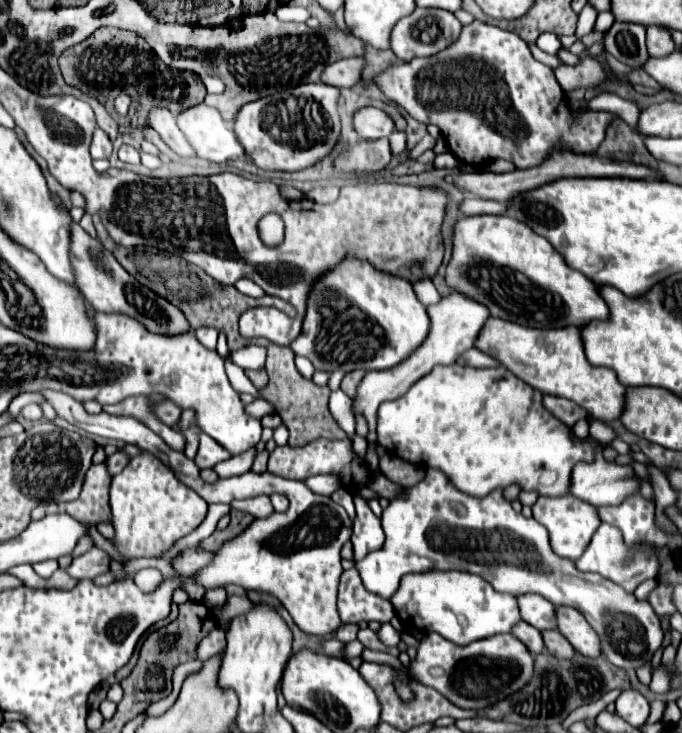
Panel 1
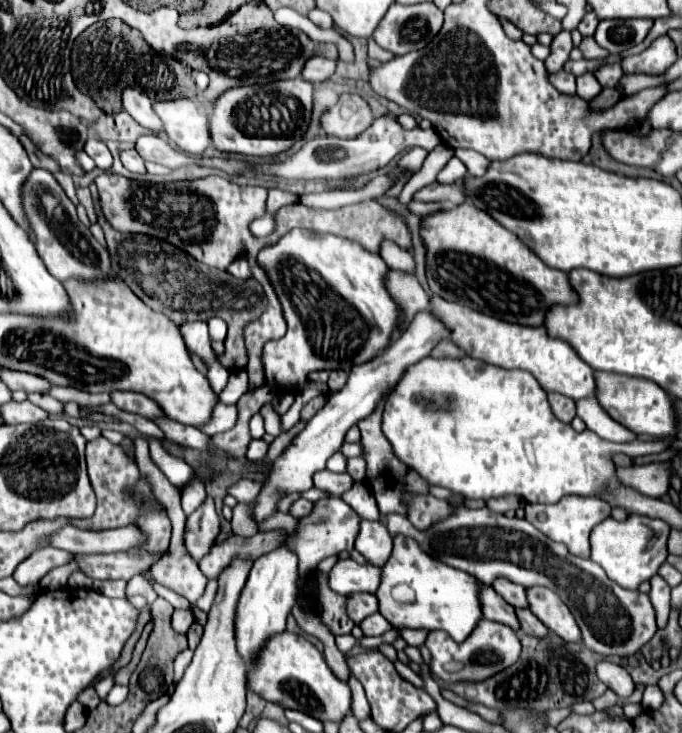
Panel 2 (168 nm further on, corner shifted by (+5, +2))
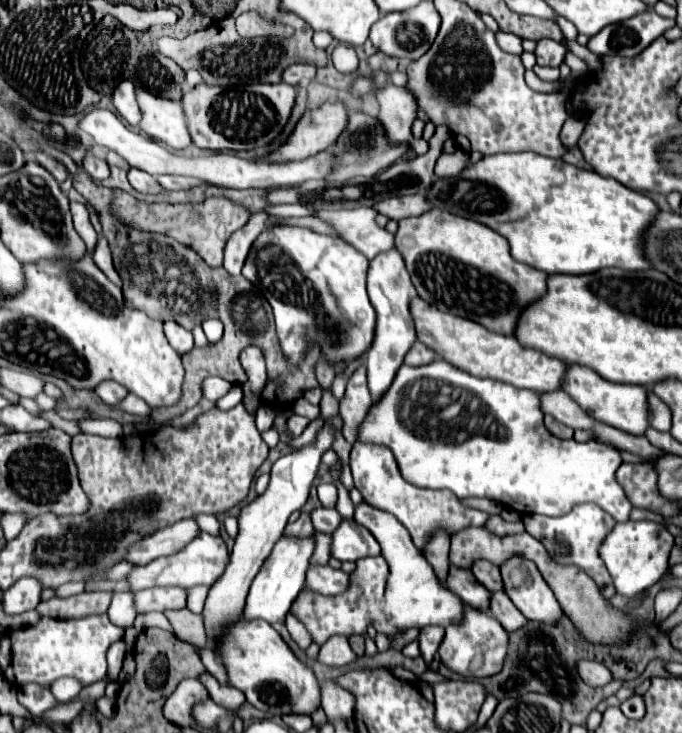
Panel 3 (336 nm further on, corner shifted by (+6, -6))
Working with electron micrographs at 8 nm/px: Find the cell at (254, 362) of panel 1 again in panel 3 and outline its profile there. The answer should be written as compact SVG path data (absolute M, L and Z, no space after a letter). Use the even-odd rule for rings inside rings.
M268 226L252 244L252 250L246 258L242 268L244 278L254 282L266 300L270 302L276 318L276 334L280 340L282 354L290 366L298 366L312 346L318 346L322 358L336 366L356 360L368 352L374 342L374 328L376 328L376 310L370 304L366 292L366 272L368 272L368 258L358 252L354 246L340 238L316 234L306 228L292 228L292 226ZM322 286L328 286L330 298L324 296Z

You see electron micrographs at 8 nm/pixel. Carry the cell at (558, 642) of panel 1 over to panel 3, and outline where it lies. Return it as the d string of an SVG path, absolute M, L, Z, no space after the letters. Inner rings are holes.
M492 594L492 598L494 602L490 604L490 612L504 626L506 632L516 632L528 624L526 616L512 604L506 594Z

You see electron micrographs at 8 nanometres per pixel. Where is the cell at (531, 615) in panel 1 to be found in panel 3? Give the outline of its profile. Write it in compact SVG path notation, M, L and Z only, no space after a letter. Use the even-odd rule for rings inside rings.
M478 562L478 566L474 566L472 572L478 578L478 582L482 582L490 592L504 590L504 582L502 582L502 574L498 566L490 566L490 562Z

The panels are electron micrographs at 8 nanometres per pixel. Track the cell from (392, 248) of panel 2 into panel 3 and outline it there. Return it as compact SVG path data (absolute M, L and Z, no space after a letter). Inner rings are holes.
M360 206L354 210L320 210L316 216L338 228L340 236L368 260L394 248L394 236L376 224L378 212L374 208Z

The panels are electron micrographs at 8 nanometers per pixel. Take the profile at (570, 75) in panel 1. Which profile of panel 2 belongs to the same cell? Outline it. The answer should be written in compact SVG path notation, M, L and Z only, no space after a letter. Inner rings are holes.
M559 32L553 36L551 42L551 54L549 58L545 58L545 66L549 72L559 72L563 62L569 58L573 44L571 44L571 34L569 32Z

